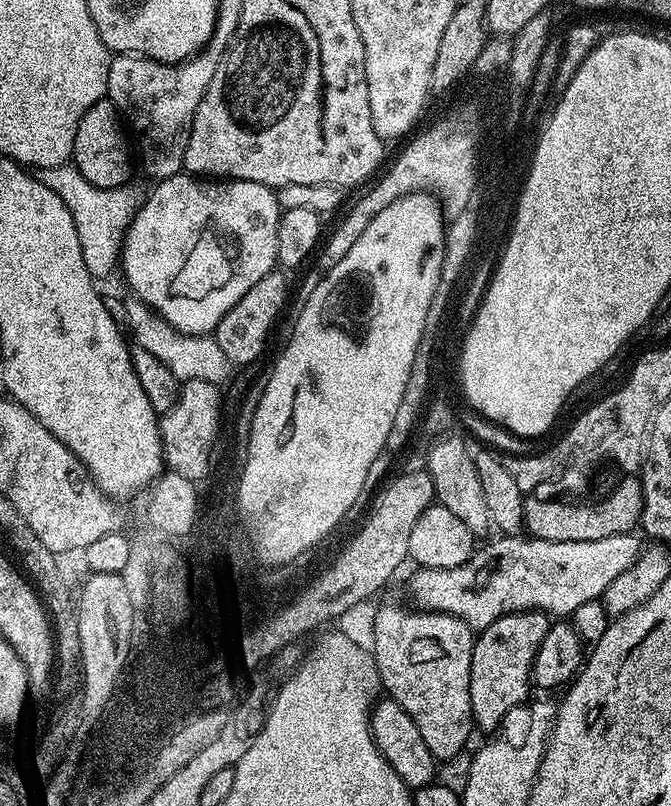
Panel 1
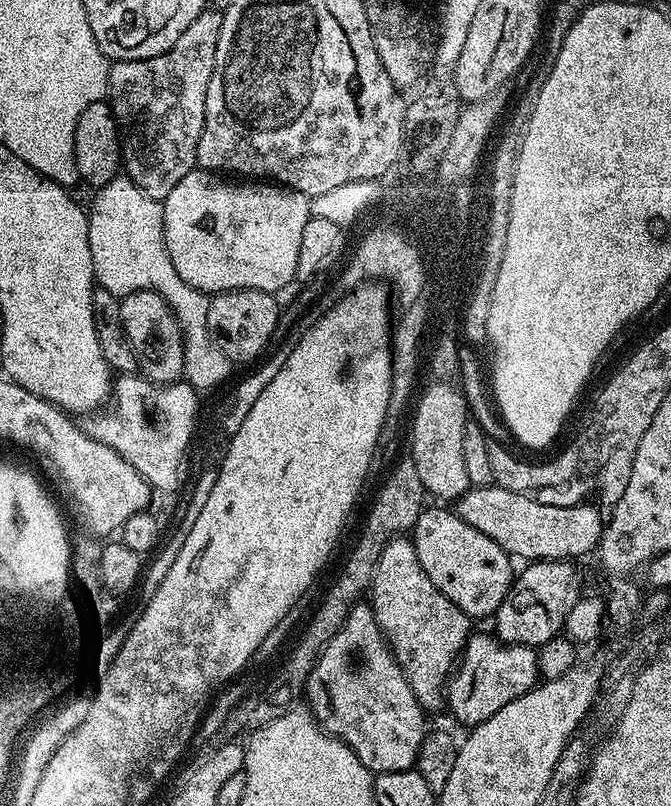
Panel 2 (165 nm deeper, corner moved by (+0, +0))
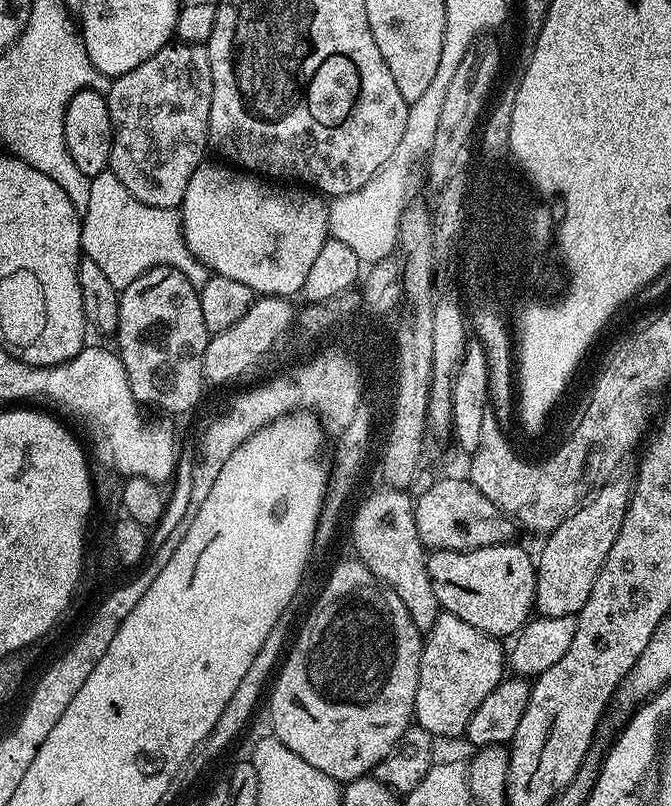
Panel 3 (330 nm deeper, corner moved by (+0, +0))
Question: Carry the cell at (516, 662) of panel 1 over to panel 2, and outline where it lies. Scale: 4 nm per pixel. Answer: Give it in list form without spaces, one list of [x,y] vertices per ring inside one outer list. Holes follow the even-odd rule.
[[[534,560],[523,565],[518,575],[512,581],[512,588],[506,594],[502,606],[498,606],[494,617],[495,635],[505,644],[526,644],[539,646],[550,642],[550,638],[561,635],[566,618],[570,610],[582,598],[580,592],[580,576],[576,573],[575,563],[567,560]]]

